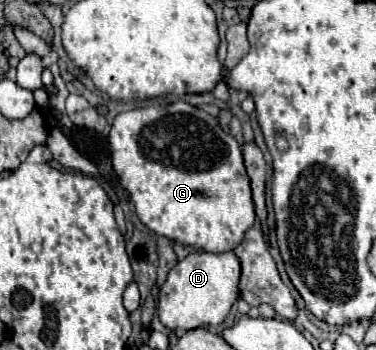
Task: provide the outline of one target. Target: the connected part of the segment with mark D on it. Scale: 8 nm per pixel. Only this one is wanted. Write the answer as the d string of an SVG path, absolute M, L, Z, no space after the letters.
M192 252L168 272L158 296L160 322L176 332L192 330L194 326L218 326L228 316L232 304L238 300L240 260L234 252Z

